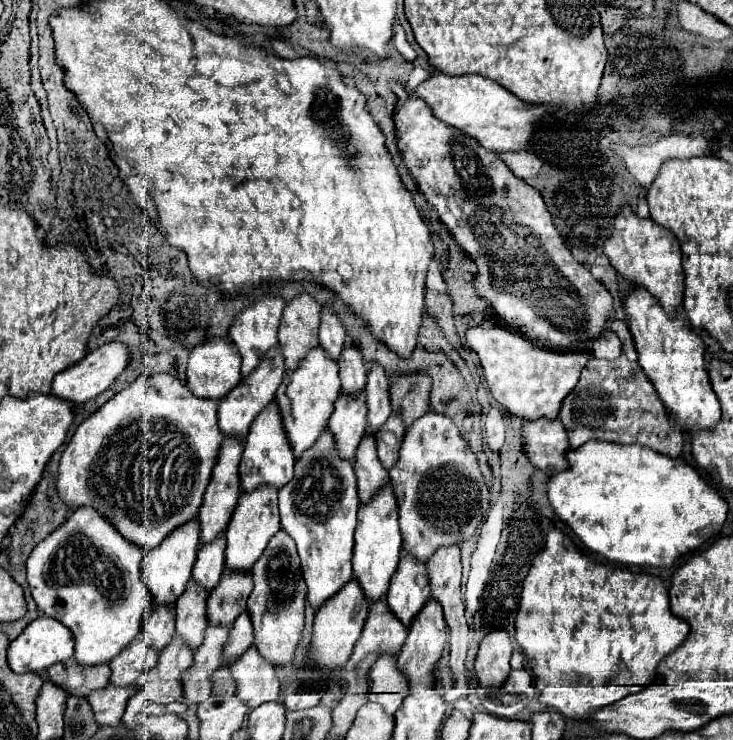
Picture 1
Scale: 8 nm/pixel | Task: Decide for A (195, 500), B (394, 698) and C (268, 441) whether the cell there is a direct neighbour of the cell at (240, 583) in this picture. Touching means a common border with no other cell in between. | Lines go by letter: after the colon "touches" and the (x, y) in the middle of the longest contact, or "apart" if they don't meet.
A: apart
B: apart
C: apart

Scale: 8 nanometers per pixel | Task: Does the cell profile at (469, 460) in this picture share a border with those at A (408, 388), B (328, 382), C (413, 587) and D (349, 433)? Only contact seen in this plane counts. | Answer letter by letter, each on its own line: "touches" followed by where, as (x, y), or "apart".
A: touches (418, 417)
B: apart
C: touches (415, 556)
D: apart

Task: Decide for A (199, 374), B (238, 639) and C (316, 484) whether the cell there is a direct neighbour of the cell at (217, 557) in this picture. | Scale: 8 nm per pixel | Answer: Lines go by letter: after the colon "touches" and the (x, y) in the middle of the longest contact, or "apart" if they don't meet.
A: apart
B: apart
C: apart

